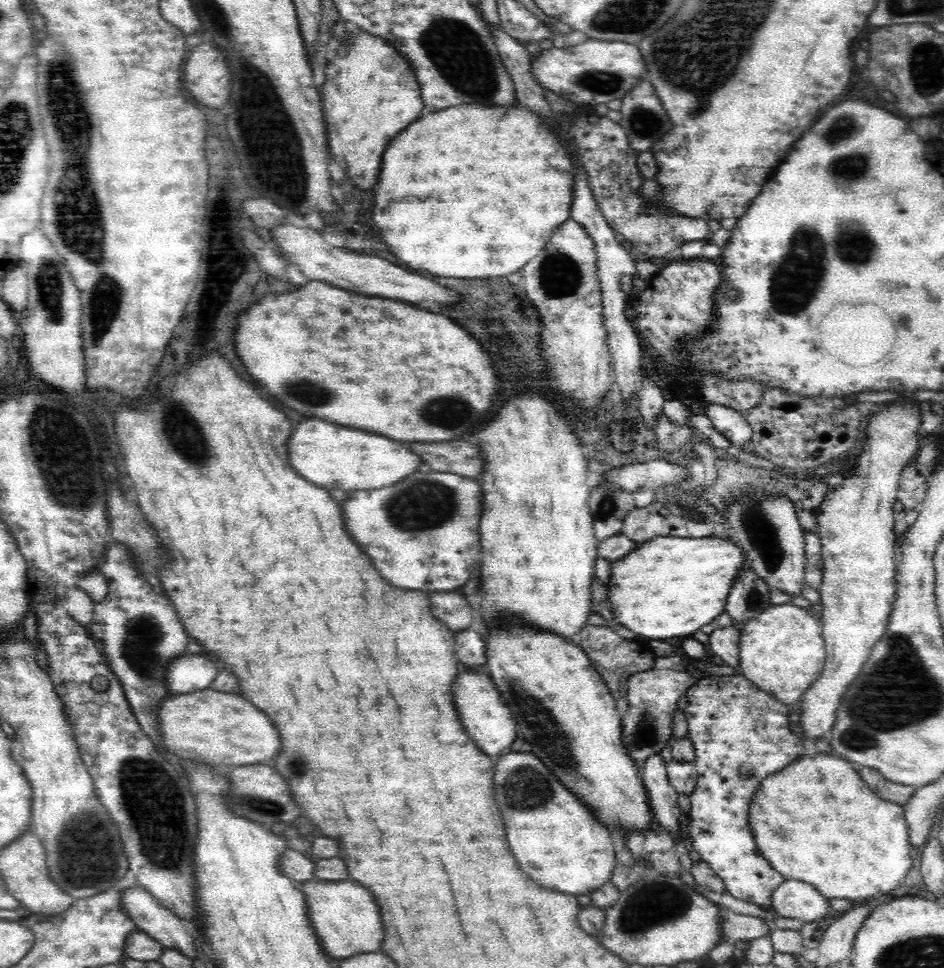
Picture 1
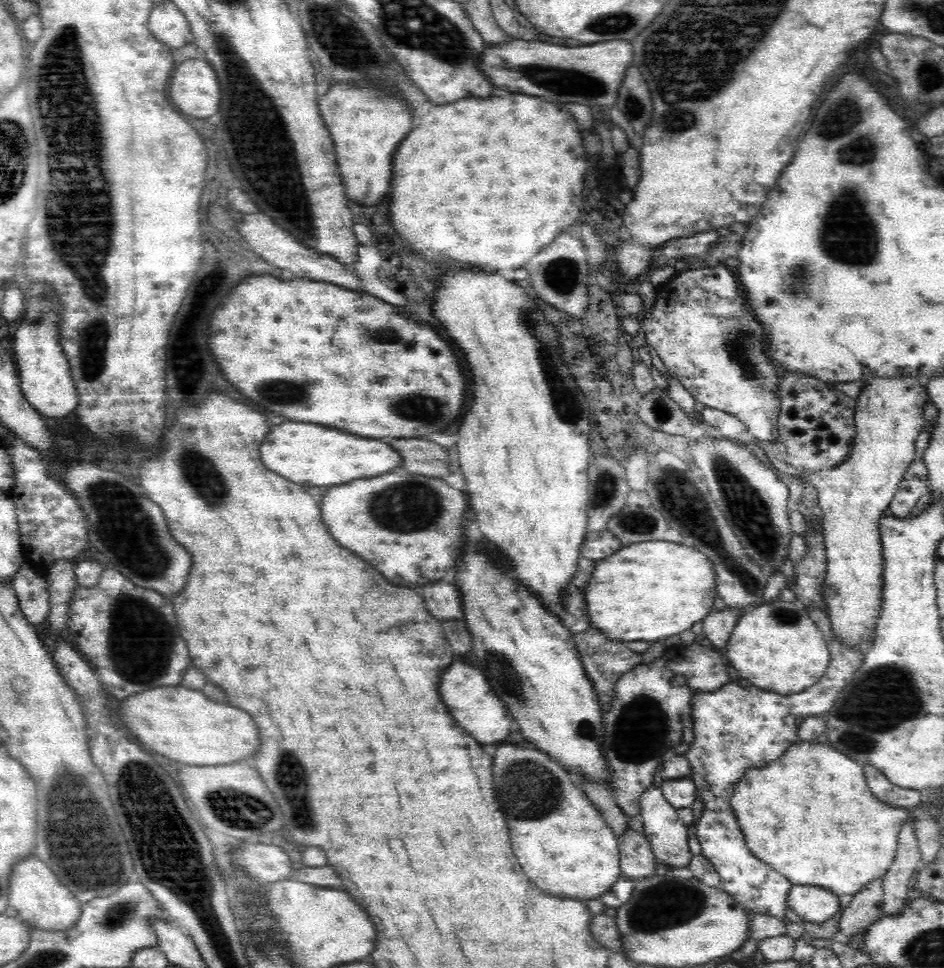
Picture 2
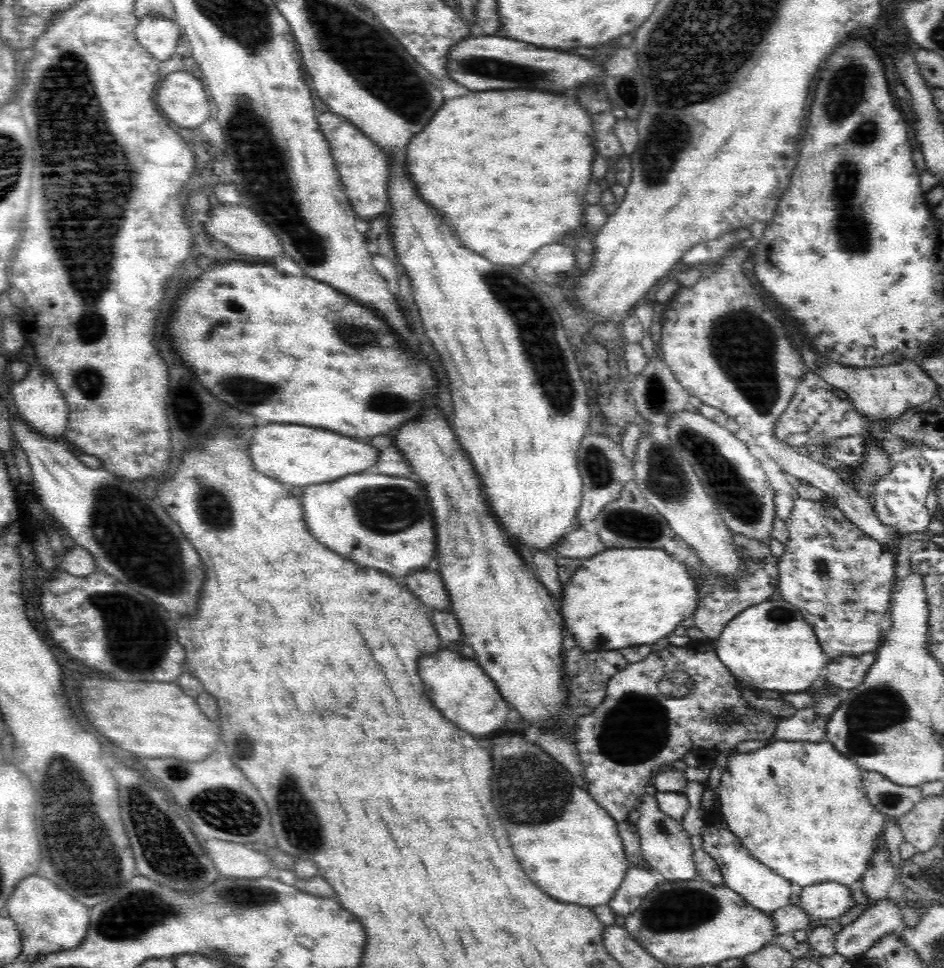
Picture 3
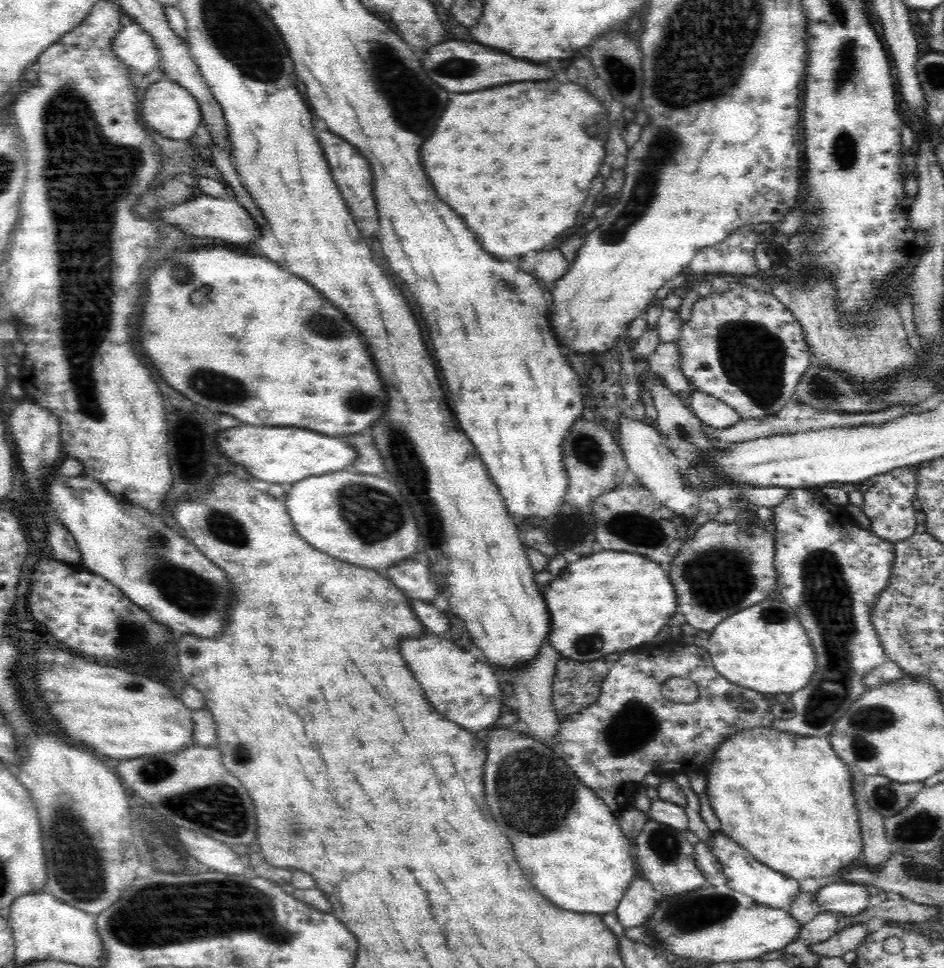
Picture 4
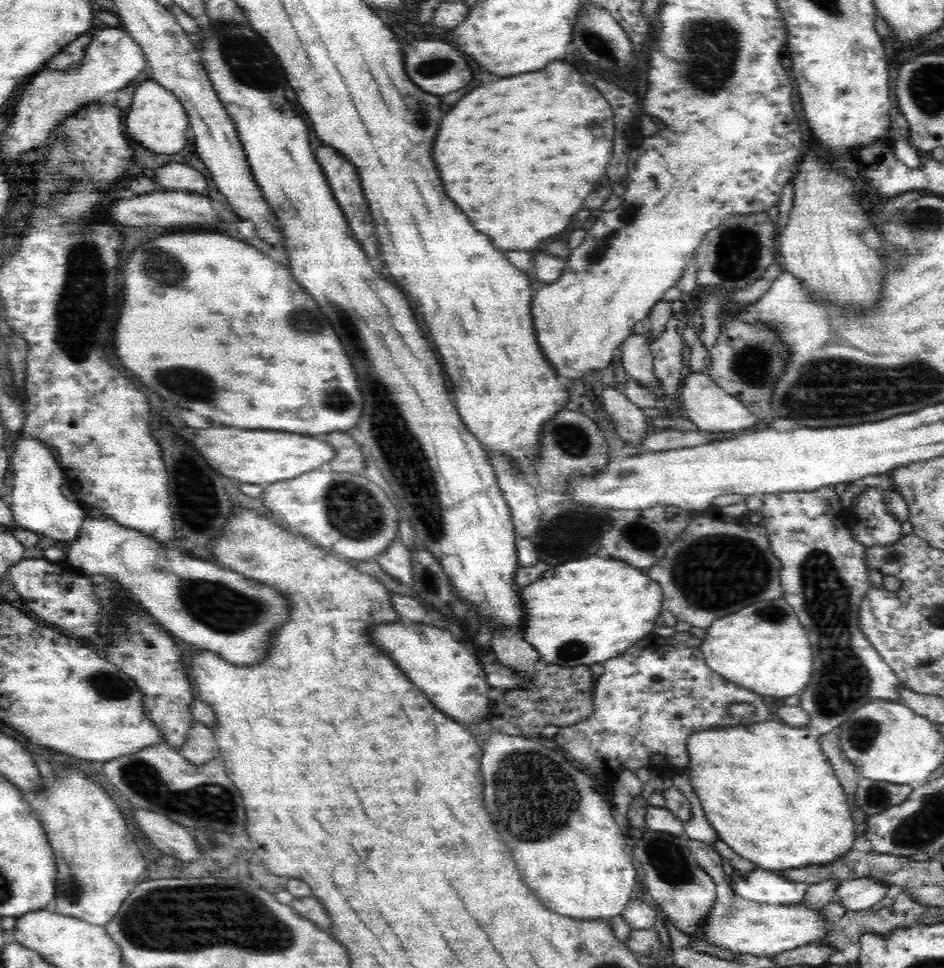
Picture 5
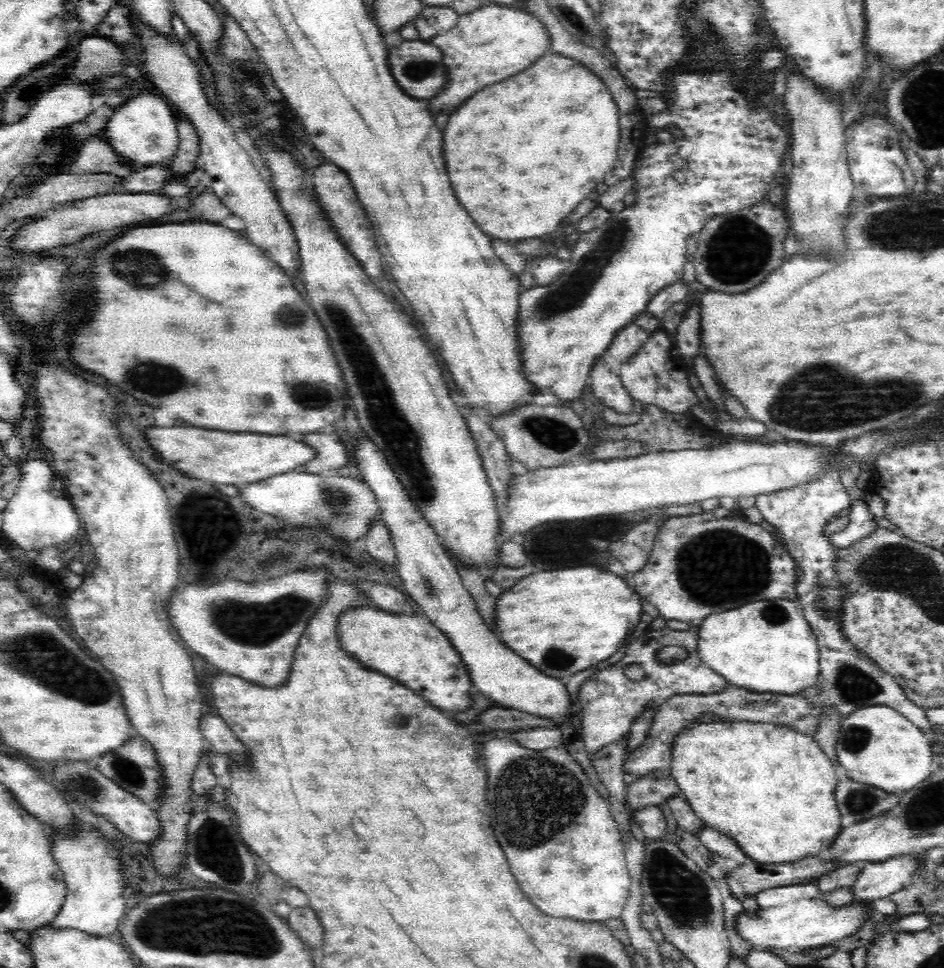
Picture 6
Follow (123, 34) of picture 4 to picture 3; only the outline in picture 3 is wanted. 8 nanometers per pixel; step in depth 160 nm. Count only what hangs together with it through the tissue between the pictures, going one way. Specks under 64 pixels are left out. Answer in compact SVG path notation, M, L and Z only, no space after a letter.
M148 14L133 28L135 44L159 62L174 57L182 32L172 19L160 14Z

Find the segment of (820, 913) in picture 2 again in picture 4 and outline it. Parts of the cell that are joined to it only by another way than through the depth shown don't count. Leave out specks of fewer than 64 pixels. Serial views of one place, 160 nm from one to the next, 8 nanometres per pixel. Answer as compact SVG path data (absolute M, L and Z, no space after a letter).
M832 882L816 891L820 912L853 915L868 909L873 903L866 887L860 883Z

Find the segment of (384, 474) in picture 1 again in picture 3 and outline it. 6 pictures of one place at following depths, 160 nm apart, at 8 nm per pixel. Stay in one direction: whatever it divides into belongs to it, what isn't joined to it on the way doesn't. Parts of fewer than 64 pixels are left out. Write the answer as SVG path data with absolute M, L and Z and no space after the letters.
M266 424L260 426L252 438L250 456L258 472L270 478L292 486L310 486L342 478L346 474L372 470L378 462L380 451L358 442L354 438L346 438L342 434L332 434L328 430L316 430L308 426L288 426L288 424Z

